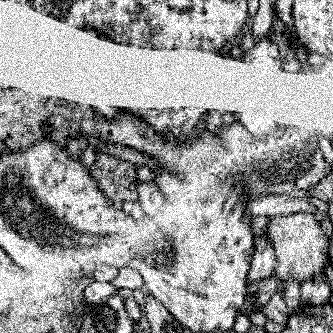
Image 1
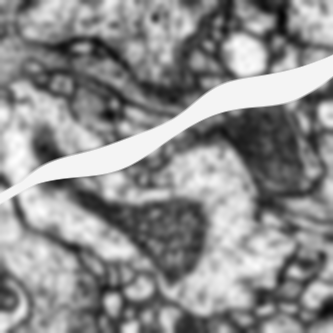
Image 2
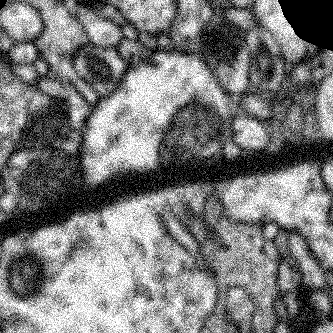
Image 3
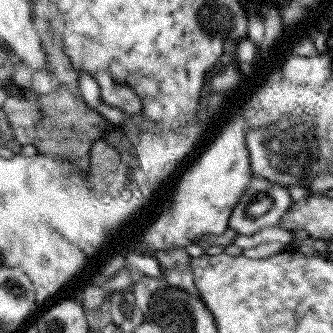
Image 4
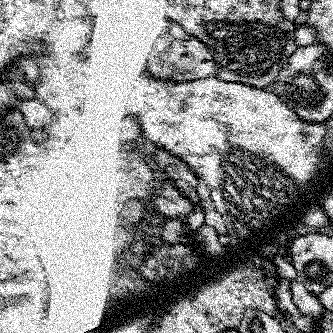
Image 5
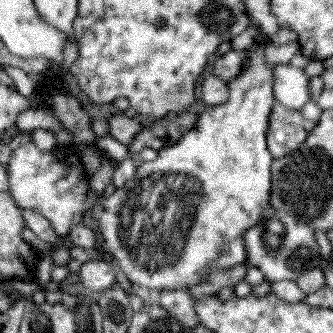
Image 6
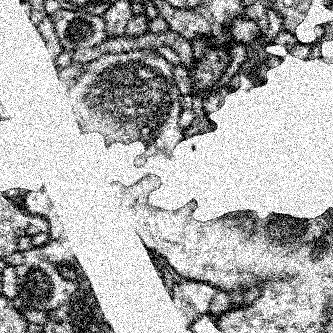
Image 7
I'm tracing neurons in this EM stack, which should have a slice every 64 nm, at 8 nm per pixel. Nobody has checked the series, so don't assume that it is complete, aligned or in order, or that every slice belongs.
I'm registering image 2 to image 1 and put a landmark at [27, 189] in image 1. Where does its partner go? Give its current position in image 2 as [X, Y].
[50, 121]

